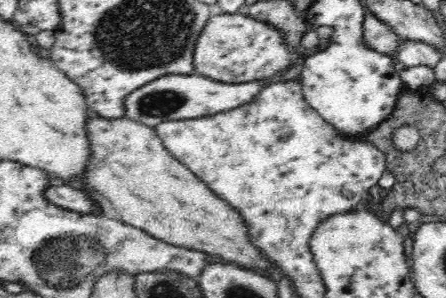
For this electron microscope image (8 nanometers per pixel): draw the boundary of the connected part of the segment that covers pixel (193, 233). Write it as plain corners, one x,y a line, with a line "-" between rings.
97,115
85,119
85,132
90,155
79,183
85,191
107,197
122,222
177,247
219,255
263,275
271,271
271,262
249,242
241,214
176,161
154,128
127,116
106,119

